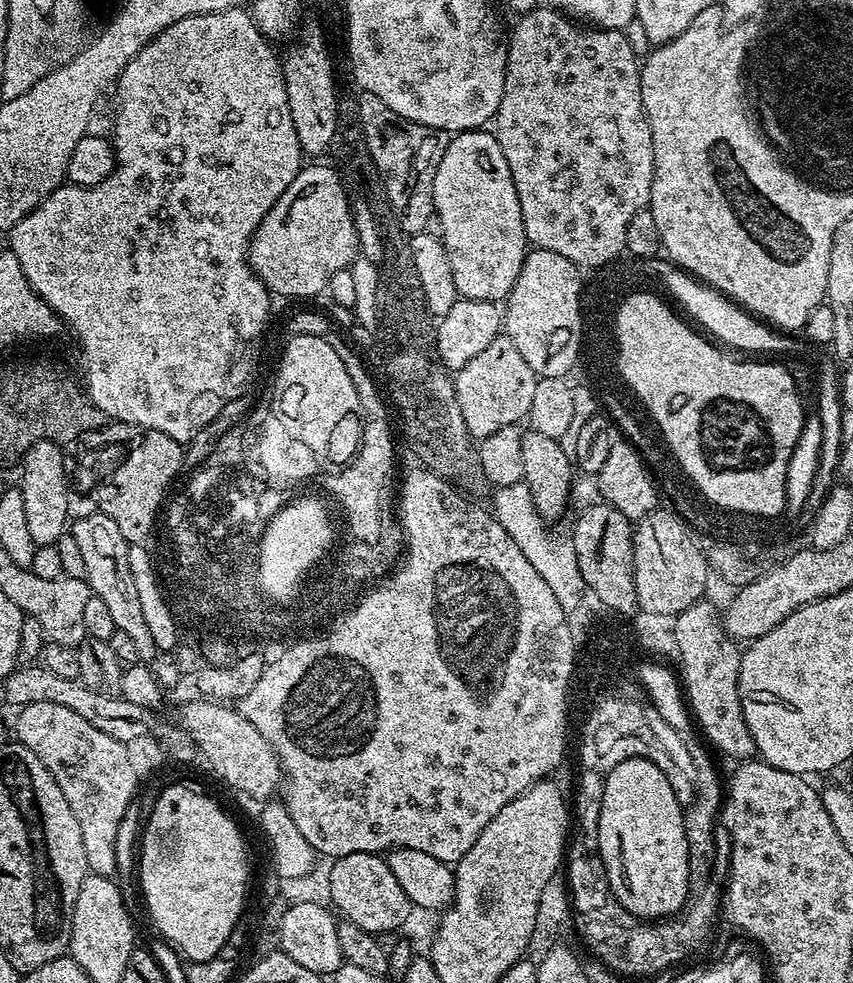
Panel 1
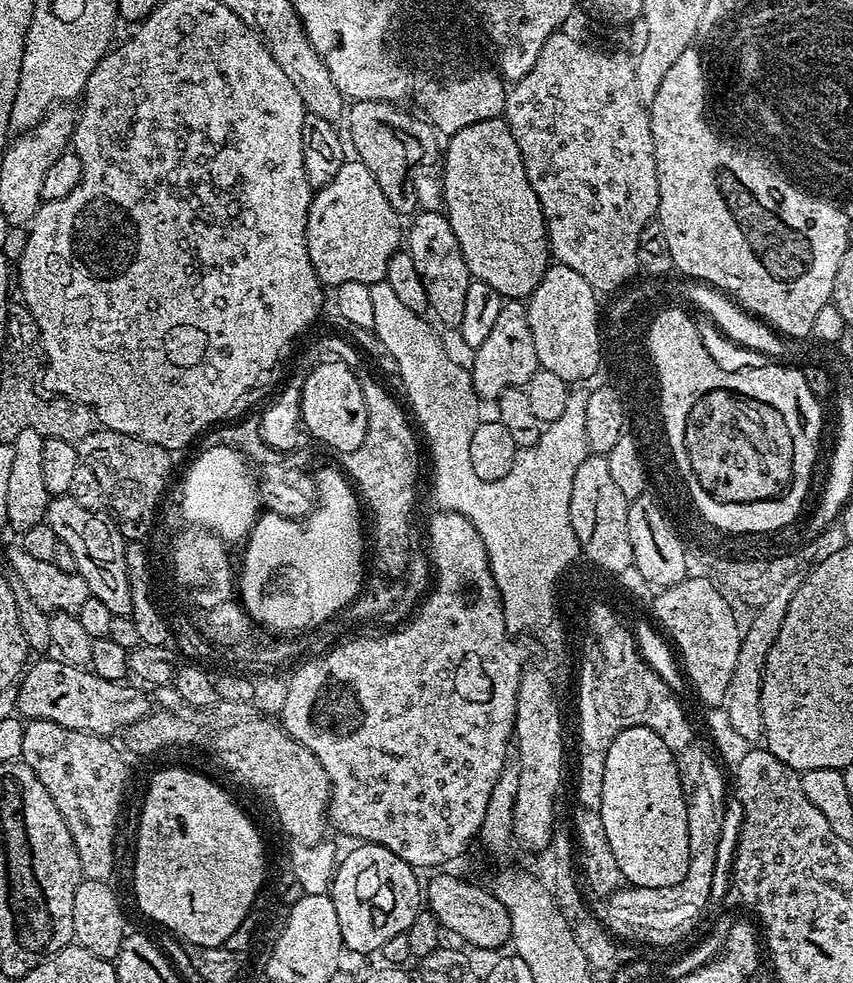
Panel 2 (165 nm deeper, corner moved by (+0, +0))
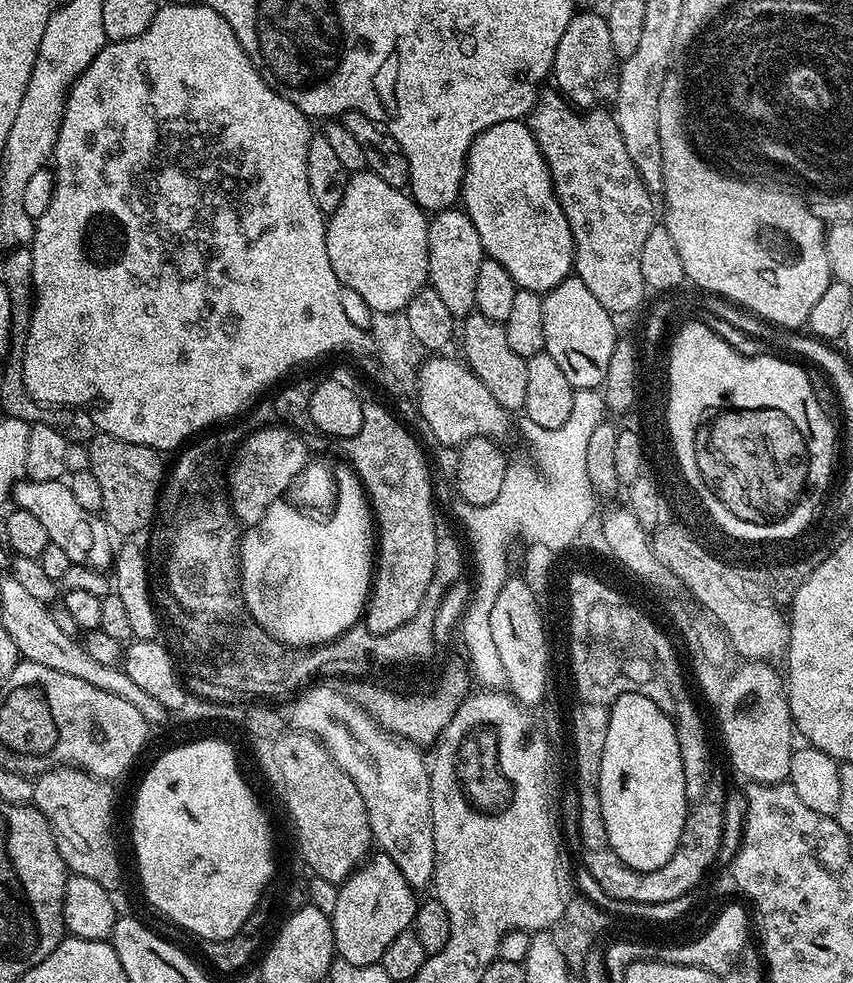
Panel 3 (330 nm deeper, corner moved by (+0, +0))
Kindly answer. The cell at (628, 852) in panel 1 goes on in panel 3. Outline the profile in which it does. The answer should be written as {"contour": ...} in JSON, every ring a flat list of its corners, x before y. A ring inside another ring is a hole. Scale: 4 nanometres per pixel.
{"contour":[[624,693,614,702,602,750,599,788,612,852,635,872,656,872,666,866,678,850,688,806,678,734,671,717,655,700]]}

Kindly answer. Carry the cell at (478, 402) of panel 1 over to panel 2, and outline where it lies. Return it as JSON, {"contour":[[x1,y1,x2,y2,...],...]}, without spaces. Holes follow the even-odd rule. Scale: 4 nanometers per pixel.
{"contour":[[505,299,500,305,498,319,494,321,490,334,482,346,474,349,471,356,472,387,477,393,489,392,492,398,496,398,508,388,519,388,525,384,540,367,528,325,527,307,519,300]]}

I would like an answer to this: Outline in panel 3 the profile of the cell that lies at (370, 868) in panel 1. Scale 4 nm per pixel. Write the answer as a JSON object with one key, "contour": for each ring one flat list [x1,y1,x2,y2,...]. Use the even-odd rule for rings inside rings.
{"contour":[[383,854,369,855,360,867,351,872,344,883,339,885,339,890,338,902,330,914,337,957,354,966,379,964,382,954,386,954,386,946,390,946,390,942,394,942,398,934,407,932,413,927,418,907,417,893,406,882,406,878,402,878,402,870,398,870,398,866,394,866,391,858]]}

